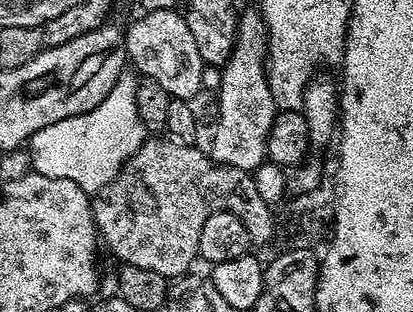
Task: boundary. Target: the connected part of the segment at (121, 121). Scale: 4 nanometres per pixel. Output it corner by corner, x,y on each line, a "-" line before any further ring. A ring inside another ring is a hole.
126,71
119,75
115,87
91,111
83,115
75,115
71,119
59,119
59,123
51,123
51,127
43,127
43,131
35,131
35,135
27,142
27,152
31,162
32,172
47,175
51,179
71,179
71,183
79,183
83,191
96,195
117,178
121,166
147,139
143,123
139,123
139,111
135,111
135,87
138,78
132,72

